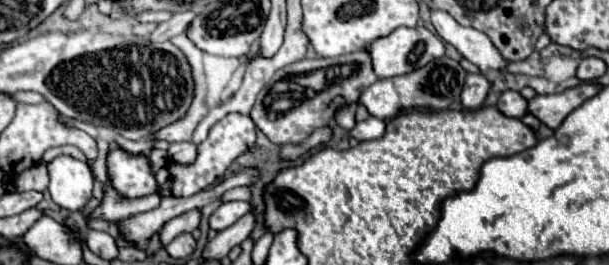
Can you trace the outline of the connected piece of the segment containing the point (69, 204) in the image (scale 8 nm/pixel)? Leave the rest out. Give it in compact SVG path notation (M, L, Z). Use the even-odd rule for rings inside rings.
M58 155L48 163L48 191L54 203L66 211L80 211L92 197L92 171L72 155Z

